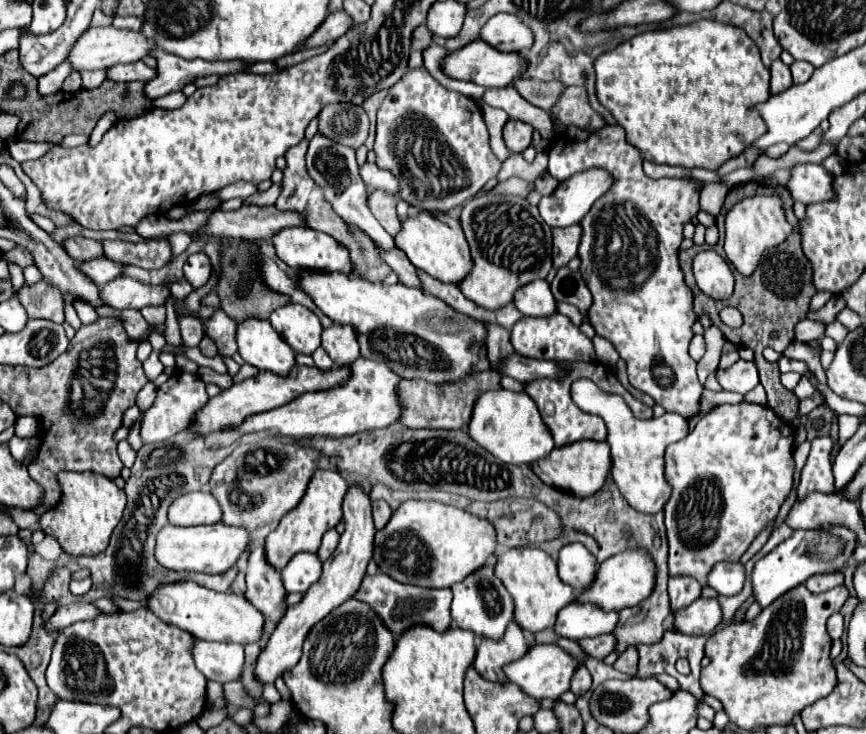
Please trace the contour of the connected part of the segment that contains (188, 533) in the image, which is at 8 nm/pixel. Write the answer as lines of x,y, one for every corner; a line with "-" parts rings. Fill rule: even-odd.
221,522
197,528
181,528
181,526
165,526
157,534
155,544
155,558
163,568
179,570
179,572
205,572
205,574
221,574
231,568
241,552
247,550
249,532
243,528
225,526

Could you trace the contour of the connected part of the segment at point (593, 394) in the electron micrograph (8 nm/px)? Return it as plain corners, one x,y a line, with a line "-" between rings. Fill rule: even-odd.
575,380
571,384
571,398
583,410
597,414
605,420
609,436
607,444
613,456
611,478
617,488
625,496
625,500
639,512
657,514
665,508
665,502
671,496
671,486
665,480
665,448
673,442
683,440
689,434
687,420
679,414
663,414
659,418
639,420
631,414
631,410
621,402
619,396
605,394
591,380

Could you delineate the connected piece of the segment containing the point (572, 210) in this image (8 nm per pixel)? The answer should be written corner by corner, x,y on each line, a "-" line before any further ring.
589,168
589,170
577,172
571,178
559,182
559,186
549,196
541,198
539,212
541,212
543,220
549,226
573,226
573,224
579,224
583,220
583,216
591,210
591,206
613,188
613,182
615,182
615,178
603,168

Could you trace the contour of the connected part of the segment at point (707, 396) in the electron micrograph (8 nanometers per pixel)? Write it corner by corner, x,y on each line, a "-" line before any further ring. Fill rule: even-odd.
703,390
703,396
701,396
701,416
705,412
709,412
711,408
719,406
719,404
725,404
725,402
741,402
743,396
741,394
735,394
735,392
727,392
727,390
719,390
719,392
713,392
713,390

